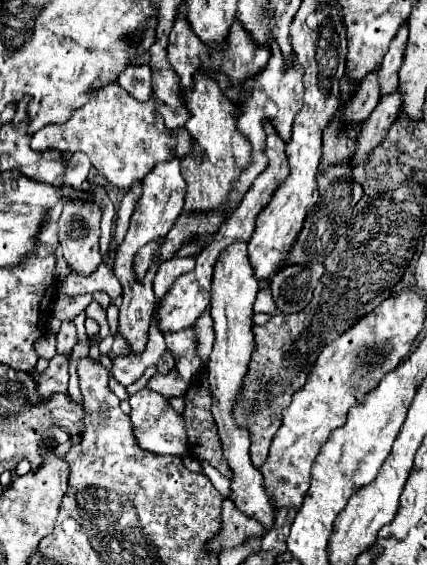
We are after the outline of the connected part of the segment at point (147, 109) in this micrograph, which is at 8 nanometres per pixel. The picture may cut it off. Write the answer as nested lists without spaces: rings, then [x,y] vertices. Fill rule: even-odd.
[[[111,82],[109,86],[103,86],[101,90],[97,90],[97,94],[83,106],[77,108],[73,112],[73,116],[65,122],[65,124],[49,124],[43,126],[39,132],[33,134],[33,150],[37,152],[45,152],[47,148],[51,150],[69,150],[69,152],[85,152],[91,160],[91,166],[113,186],[117,188],[131,188],[133,184],[141,182],[141,178],[157,164],[157,162],[169,162],[173,158],[183,160],[191,150],[193,150],[193,140],[181,138],[181,128],[177,130],[169,130],[163,122],[163,116],[159,114],[157,106],[161,102],[157,102],[155,98],[149,98],[147,102],[139,102],[135,100],[127,90],[123,90],[117,82]]]

